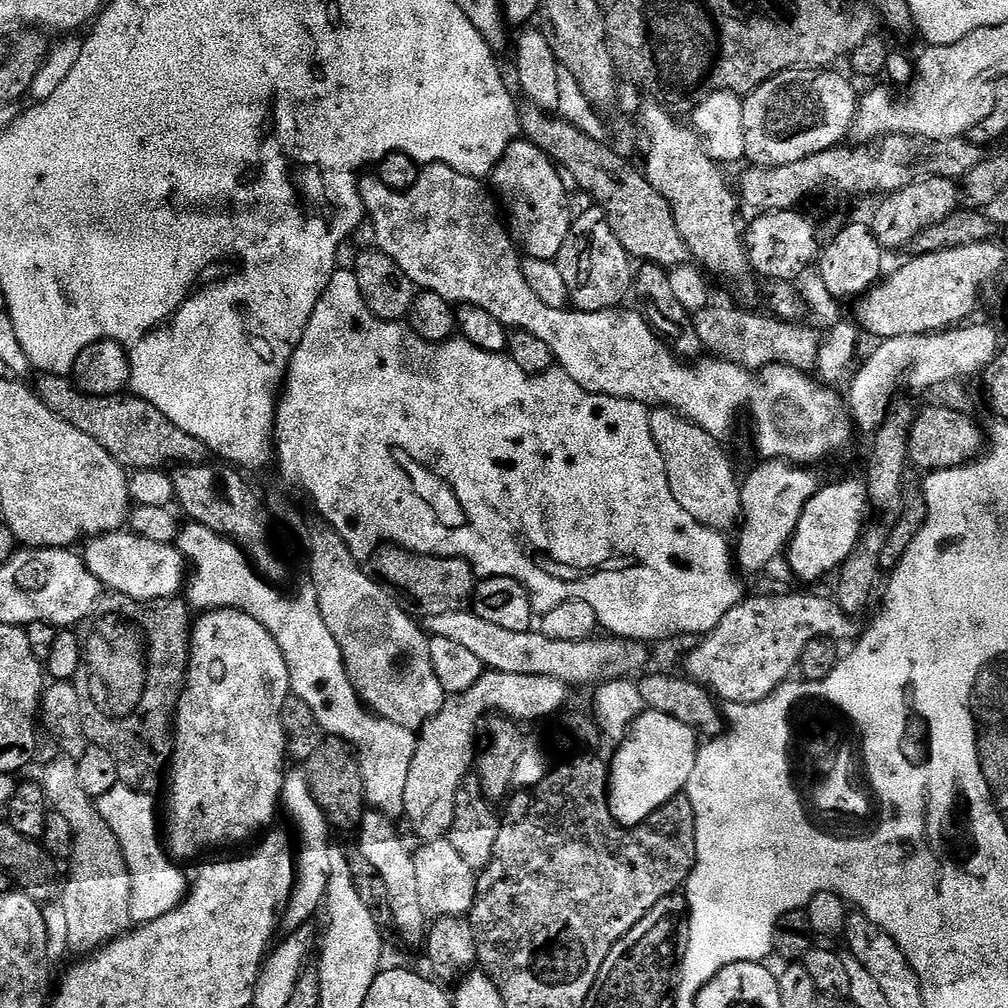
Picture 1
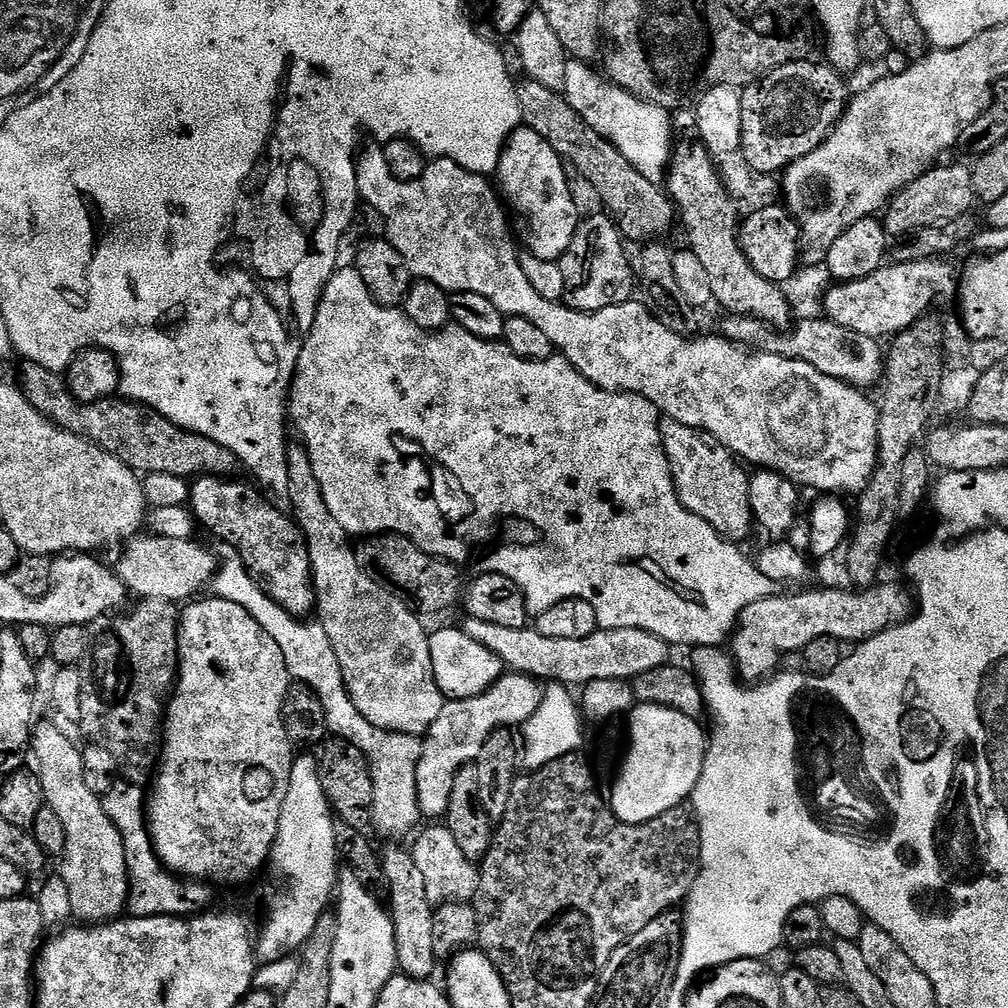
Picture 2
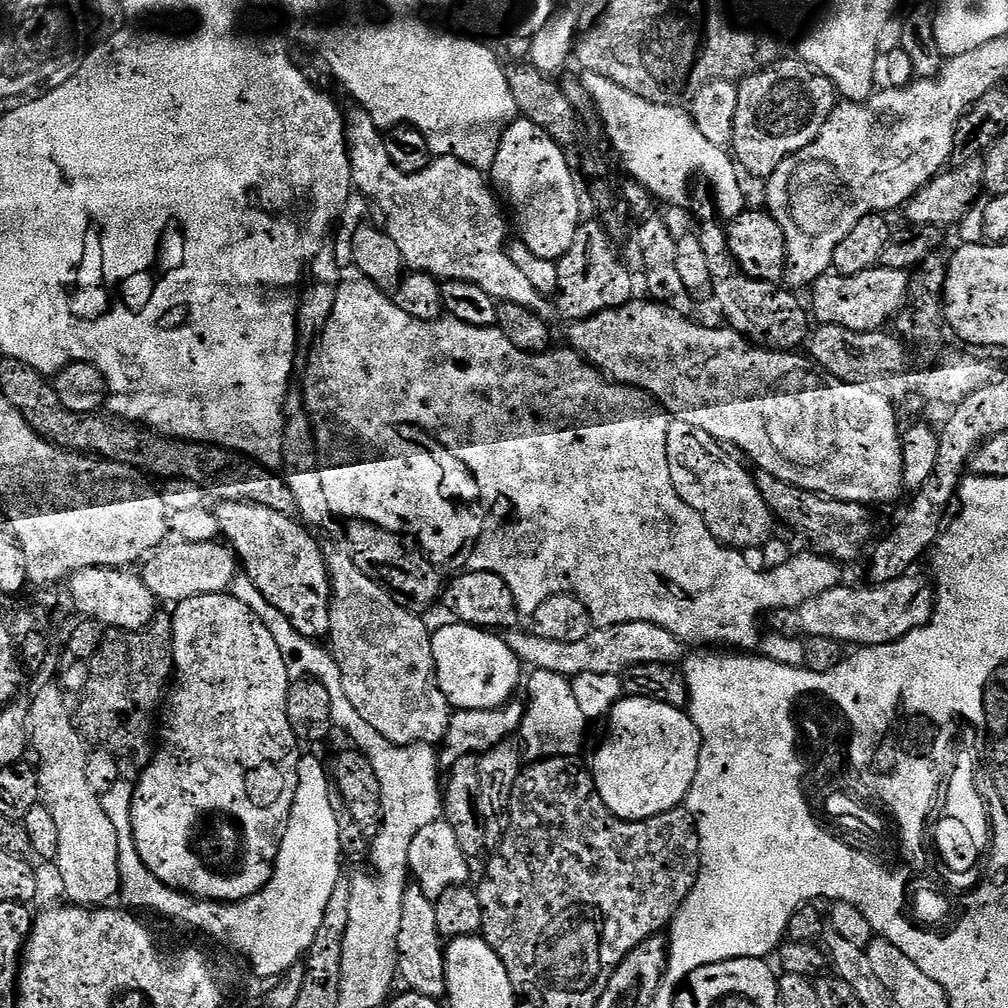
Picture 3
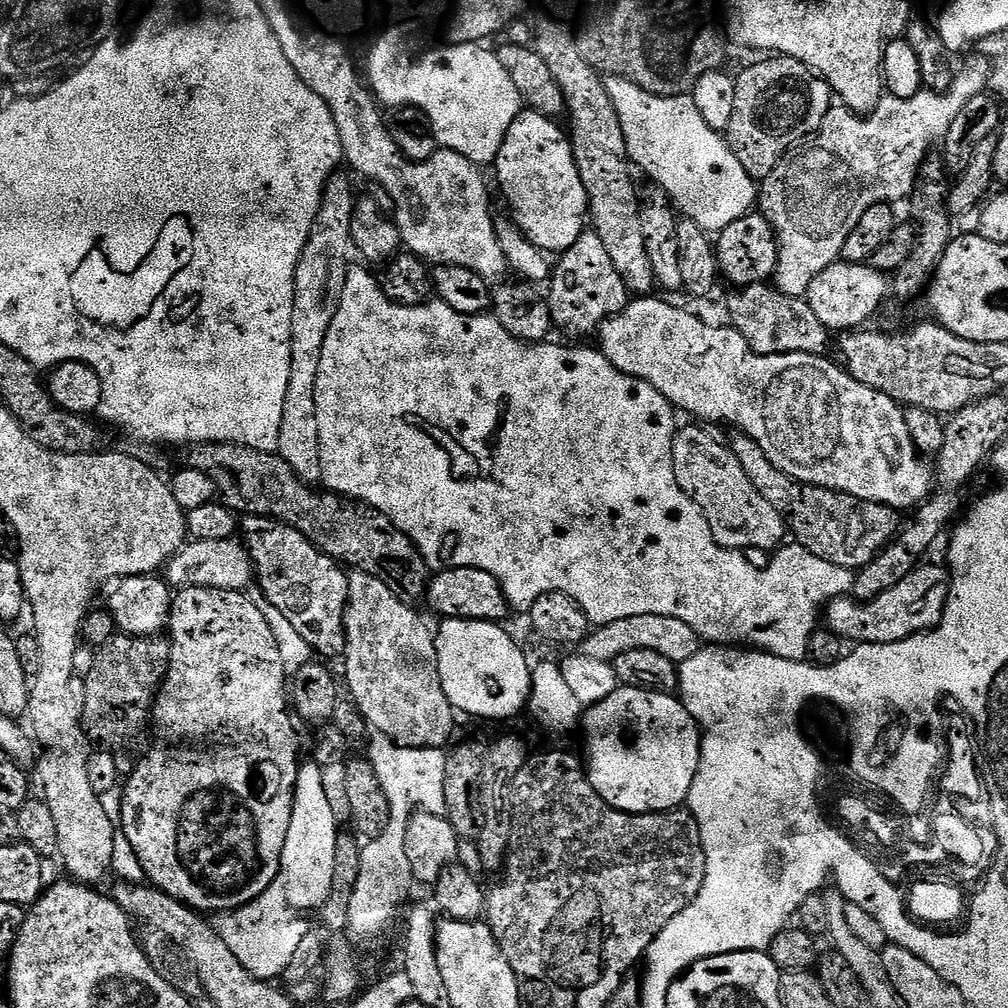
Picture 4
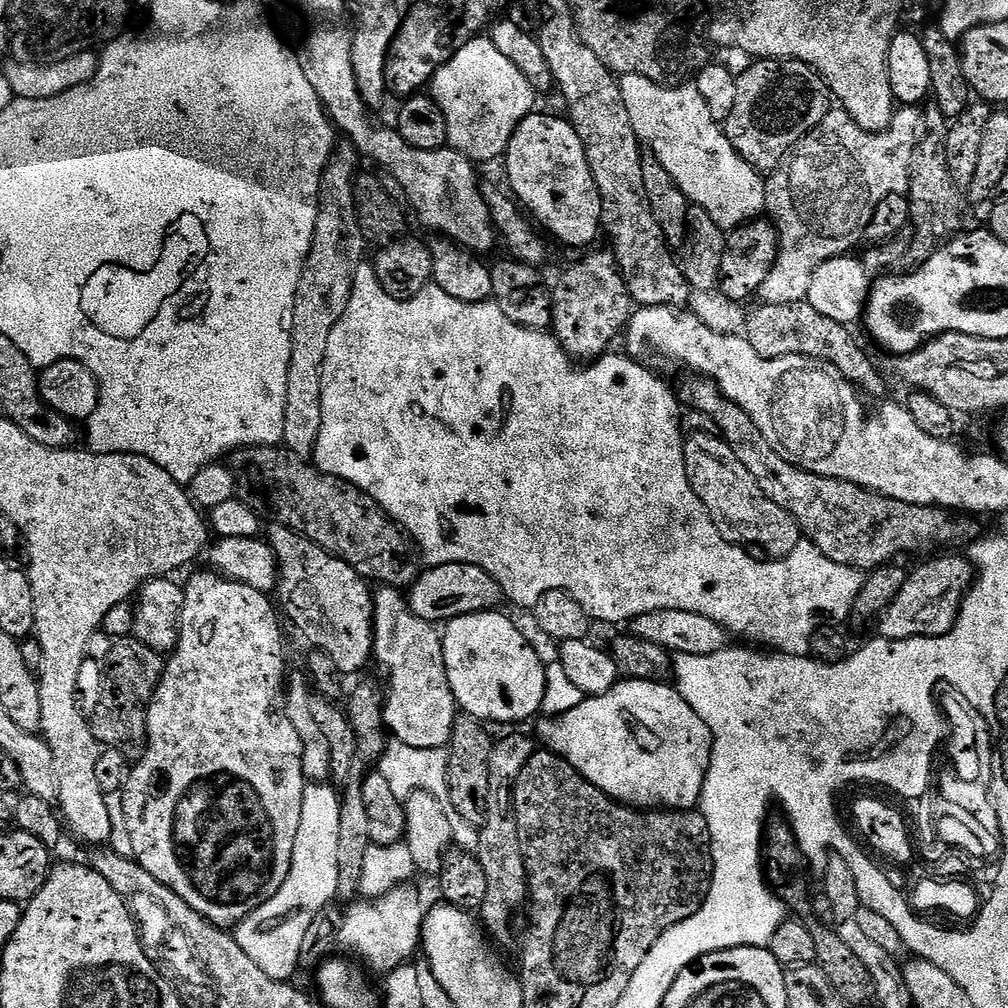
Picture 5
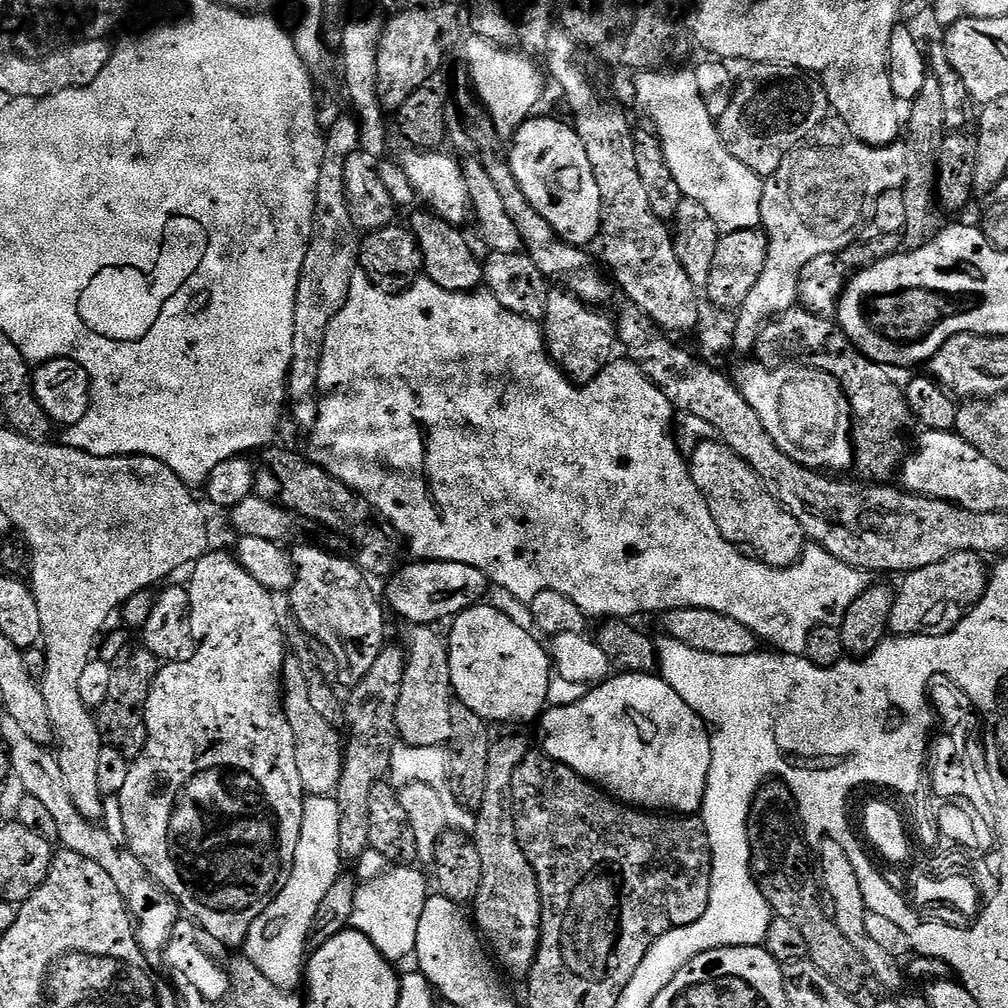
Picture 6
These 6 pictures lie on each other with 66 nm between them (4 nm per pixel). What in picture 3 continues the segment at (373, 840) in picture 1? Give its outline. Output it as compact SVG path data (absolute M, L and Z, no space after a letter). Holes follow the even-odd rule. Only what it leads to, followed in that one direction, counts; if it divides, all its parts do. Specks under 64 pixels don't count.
M409 887L402 902L402 926L398 930L396 943L396 967L401 981L405 980L411 991L428 998L443 1001L447 997L445 941L438 930L436 905L422 890Z

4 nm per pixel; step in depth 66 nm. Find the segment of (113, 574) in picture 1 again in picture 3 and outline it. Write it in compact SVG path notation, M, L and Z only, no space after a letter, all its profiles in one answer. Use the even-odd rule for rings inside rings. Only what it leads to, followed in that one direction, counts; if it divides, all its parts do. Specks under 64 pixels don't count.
M180 540L165 543L151 553L143 561L142 575L148 589L156 595L157 601L179 602L186 598L198 598L202 594L228 592L238 575L238 559L236 553L224 542Z

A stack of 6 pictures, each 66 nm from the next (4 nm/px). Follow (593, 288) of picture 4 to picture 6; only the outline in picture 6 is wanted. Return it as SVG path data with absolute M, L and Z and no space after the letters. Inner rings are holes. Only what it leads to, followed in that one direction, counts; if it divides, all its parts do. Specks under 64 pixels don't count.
M556 286L546 298L546 314L542 321L544 346L548 359L573 384L583 386L598 378L598 374L614 359L612 351L618 348L618 324L599 307L579 300L573 292Z

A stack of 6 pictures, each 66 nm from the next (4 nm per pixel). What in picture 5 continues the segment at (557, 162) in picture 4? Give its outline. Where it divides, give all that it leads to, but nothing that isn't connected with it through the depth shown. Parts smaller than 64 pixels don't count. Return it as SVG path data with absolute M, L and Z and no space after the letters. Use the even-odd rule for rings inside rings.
M540 110L533 111L514 130L508 143L507 160L511 195L527 209L531 219L568 248L592 246L587 244L594 243L596 235L599 237L602 232L602 204L582 138L578 138L571 123L564 118L543 116Z

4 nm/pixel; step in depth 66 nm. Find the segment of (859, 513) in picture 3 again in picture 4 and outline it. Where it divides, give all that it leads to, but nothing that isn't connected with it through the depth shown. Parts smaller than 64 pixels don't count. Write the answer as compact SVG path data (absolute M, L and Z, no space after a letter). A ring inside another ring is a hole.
M733 431L730 447L738 458L742 470L746 470L746 478L754 482L758 494L784 515L787 527L797 541L809 548L818 558L826 562L834 562L834 566L842 566L859 570L867 566L884 548L887 548L902 529L901 513L895 508L866 502L862 498L854 498L850 494L835 492L822 486L803 484L792 476L782 474L766 454L762 454L762 446L754 442L745 432Z

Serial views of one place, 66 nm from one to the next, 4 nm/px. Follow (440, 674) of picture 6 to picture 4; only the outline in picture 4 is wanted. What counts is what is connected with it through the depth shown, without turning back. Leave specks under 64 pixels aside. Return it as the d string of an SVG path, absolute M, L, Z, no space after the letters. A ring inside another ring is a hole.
M353 571L348 577L348 613L344 616L344 631L348 641L342 653L344 664L344 676L348 679L348 692L352 695L352 700L356 703L356 708L368 719L368 724L372 728L377 728L381 732L385 741L399 744L402 748L444 748L447 740L452 736L452 716L454 709L452 703L446 698L446 690L442 686L442 678L438 674L438 654L436 653L436 637L433 629L428 629L428 624L415 612L411 603L405 602L393 592L390 586L386 586L384 580L376 576L371 576L365 572ZM376 636L388 636L388 644L380 644L376 648Z

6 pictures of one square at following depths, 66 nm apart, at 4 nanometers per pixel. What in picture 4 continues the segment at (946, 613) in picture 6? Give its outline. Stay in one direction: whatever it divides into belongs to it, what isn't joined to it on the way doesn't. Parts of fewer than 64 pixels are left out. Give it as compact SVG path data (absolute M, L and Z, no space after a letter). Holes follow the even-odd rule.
M921 563L898 585L886 590L868 603L855 598L841 598L832 601L826 609L827 627L843 636L845 641L856 644L889 644L902 642L922 632L931 632L944 617L948 601L950 573L947 567Z

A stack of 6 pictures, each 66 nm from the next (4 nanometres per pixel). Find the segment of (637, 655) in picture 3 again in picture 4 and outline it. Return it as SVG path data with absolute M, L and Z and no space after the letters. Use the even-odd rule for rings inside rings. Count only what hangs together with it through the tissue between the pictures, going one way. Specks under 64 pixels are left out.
M634 614L634 618L618 618L618 622L601 624L595 630L589 631L582 643L582 652L590 658L614 662L623 652L654 650L654 654L662 654L662 658L670 658L679 666L686 662L686 658L694 658L701 647L699 634L679 618L662 614Z

